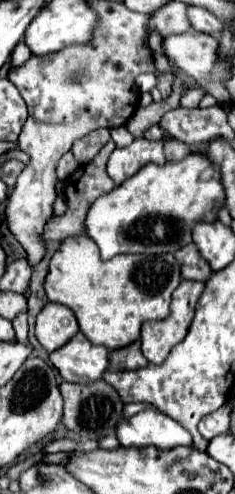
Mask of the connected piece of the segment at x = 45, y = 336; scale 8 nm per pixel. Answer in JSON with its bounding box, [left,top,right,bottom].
[36,303,78,353]

